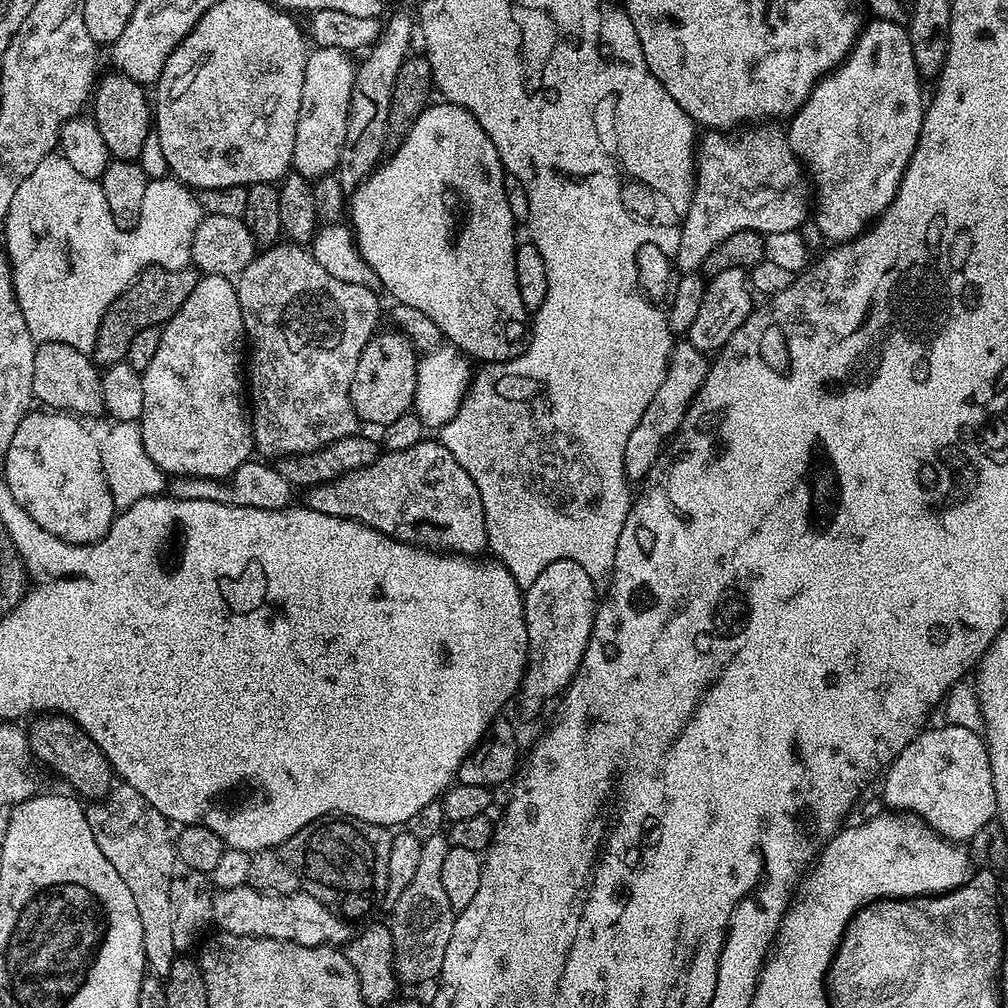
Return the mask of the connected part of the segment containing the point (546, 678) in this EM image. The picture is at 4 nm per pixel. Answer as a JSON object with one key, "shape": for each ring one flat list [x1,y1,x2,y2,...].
{"shape":[[559,560,550,562,534,586,524,592,524,617,528,635,528,667,524,681,520,684,519,699,524,699,524,708,536,712,540,704,567,692,572,680,580,671,580,663,592,637,592,627,596,621,598,596,597,581,578,562]]}

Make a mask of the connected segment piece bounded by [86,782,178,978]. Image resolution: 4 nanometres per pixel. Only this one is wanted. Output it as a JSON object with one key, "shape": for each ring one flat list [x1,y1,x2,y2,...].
{"shape":[[123,782,113,783,108,795,99,802,89,803,86,811,98,850,102,850,110,866,118,870,138,906,147,971,161,978,168,976,178,955,174,948,172,925,172,880,178,859,170,822,161,812,154,810,154,806,150,806,134,786]]}

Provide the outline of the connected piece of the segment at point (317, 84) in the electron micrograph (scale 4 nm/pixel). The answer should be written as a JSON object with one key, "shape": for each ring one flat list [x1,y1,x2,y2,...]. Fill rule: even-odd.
{"shape":[[338,48,309,51,306,78,302,82,302,110,298,110,298,130,294,134,292,168,315,182,337,171,340,148,346,142,350,98,356,81,353,57]]}

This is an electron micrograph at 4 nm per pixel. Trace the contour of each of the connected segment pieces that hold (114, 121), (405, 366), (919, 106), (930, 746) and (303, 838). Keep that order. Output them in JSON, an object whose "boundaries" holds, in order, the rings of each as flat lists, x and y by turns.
{"boundaries":[[[112,70,109,72,110,72,109,76,101,75,99,79,97,79,94,85,94,95,91,97,91,100,90,100,91,119,95,120,96,125,98,126,98,134,102,134,102,139,106,141,109,157,112,157,118,160,139,161,141,159,140,155,142,155,144,152,144,147,147,146,148,140,150,144,150,137,153,135,153,132,154,132,154,112,153,112,153,109,150,107,149,93,148,93,148,96,146,93,144,93,144,92,147,92,145,85,139,84,138,82,134,82,133,80,130,79,130,77,122,75,121,72,115,71,115,70]],[[377,331,366,342,358,358,358,370,354,370,354,382,350,382,353,410,363,423,376,424,378,428,383,428,396,418,413,411,416,403,420,365,418,353,403,332,391,331]],[[872,18,861,27,860,34,856,38,856,45,848,51,848,57,842,61,840,67,835,68,827,76,823,76,812,87,810,98,806,98,806,102,796,112,796,115,787,121,788,128,786,127,786,135,788,145,792,148,792,153,798,157,809,177,816,176,816,184,814,180,814,227,818,229,825,241,851,242,855,240,869,225,880,219,882,213,888,209,890,202,895,198,898,186,904,177,906,166,918,146,918,138,922,130,922,122,924,121,926,96,920,93,920,83,922,83,922,77,918,66,914,62,914,50,910,46,907,27,902,24,895,24,889,20]],[[949,723,944,728,932,727,919,732,910,746,887,765,882,776,882,799,889,809,919,816,945,840,968,842,996,814,988,745,974,729]],[[325,818,298,830,298,834,281,844,278,851,310,895,337,916,355,922,383,901,392,837,393,833,383,824,351,818]]]}

